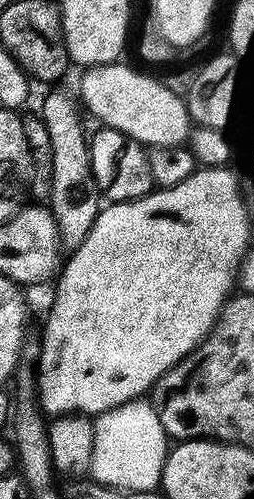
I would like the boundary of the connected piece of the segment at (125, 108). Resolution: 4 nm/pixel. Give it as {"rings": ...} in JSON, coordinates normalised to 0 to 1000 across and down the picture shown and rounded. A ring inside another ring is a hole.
{"rings":[[[488,126],[378,130],[346,136],[311,162],[323,208],[417,257],[457,259],[508,271],[567,295],[724,289],[748,277],[760,257],[752,228],[736,224],[736,204],[657,170],[638,170],[579,146],[543,146]]]}

